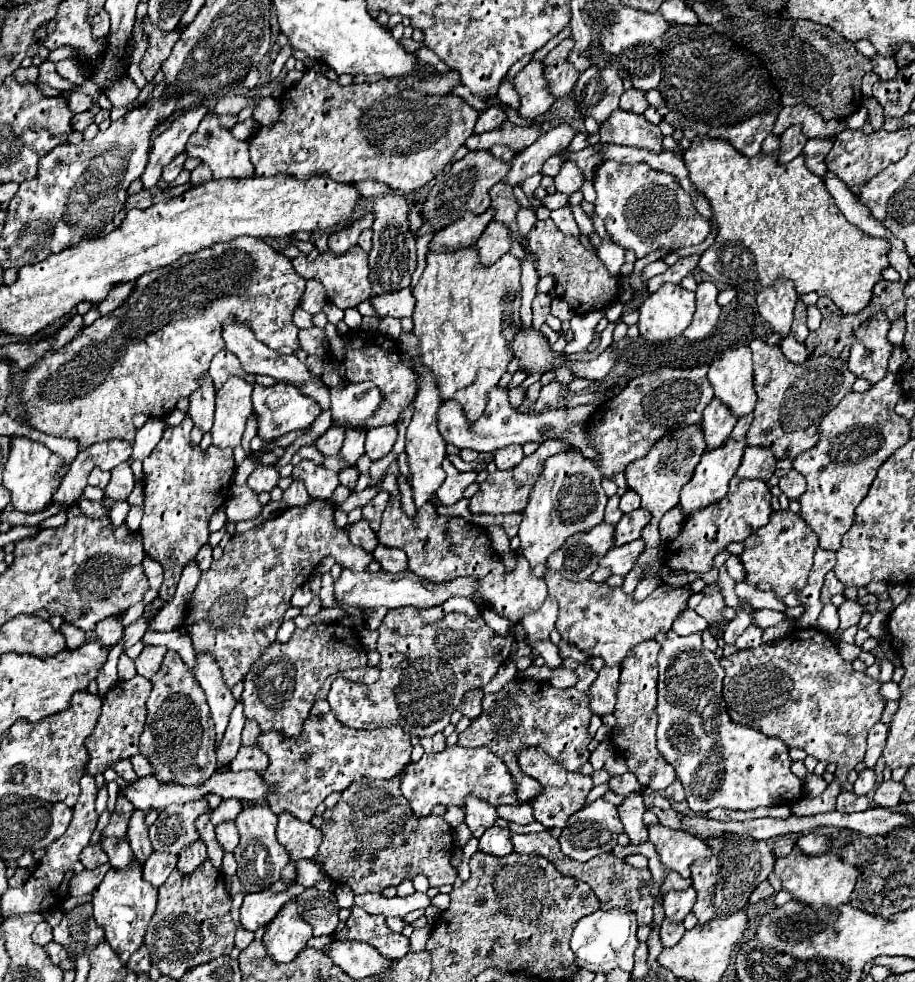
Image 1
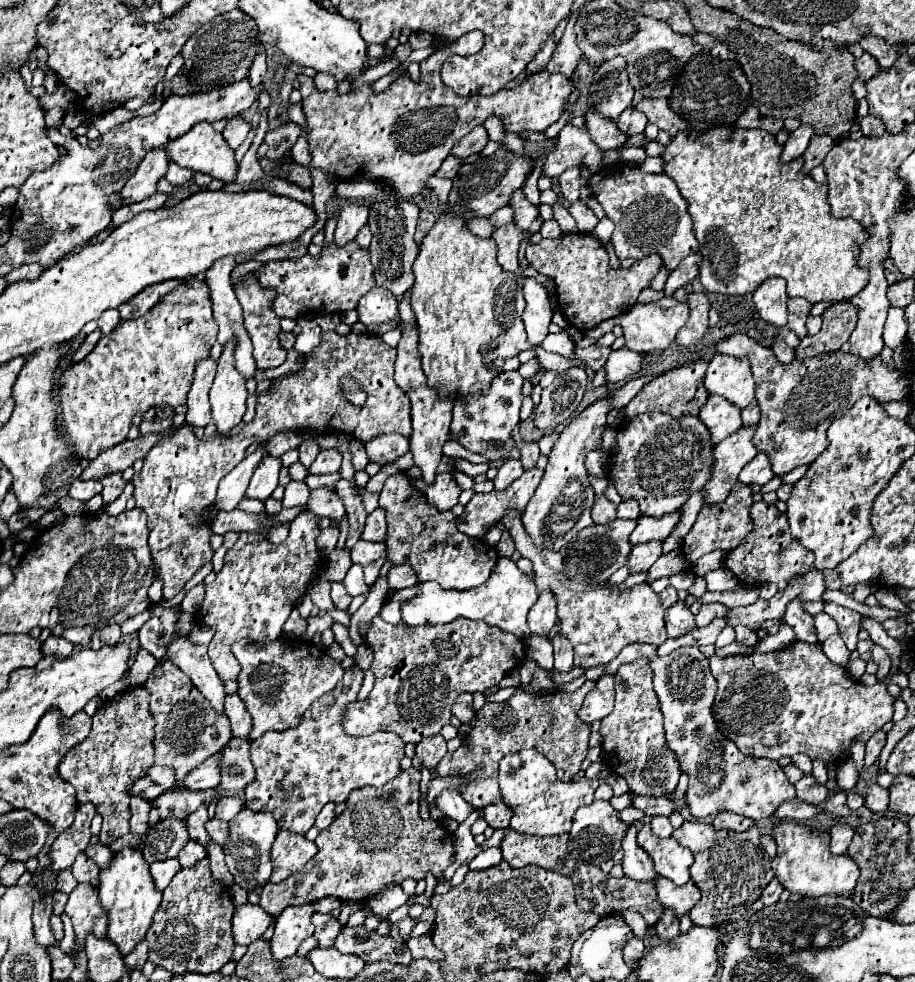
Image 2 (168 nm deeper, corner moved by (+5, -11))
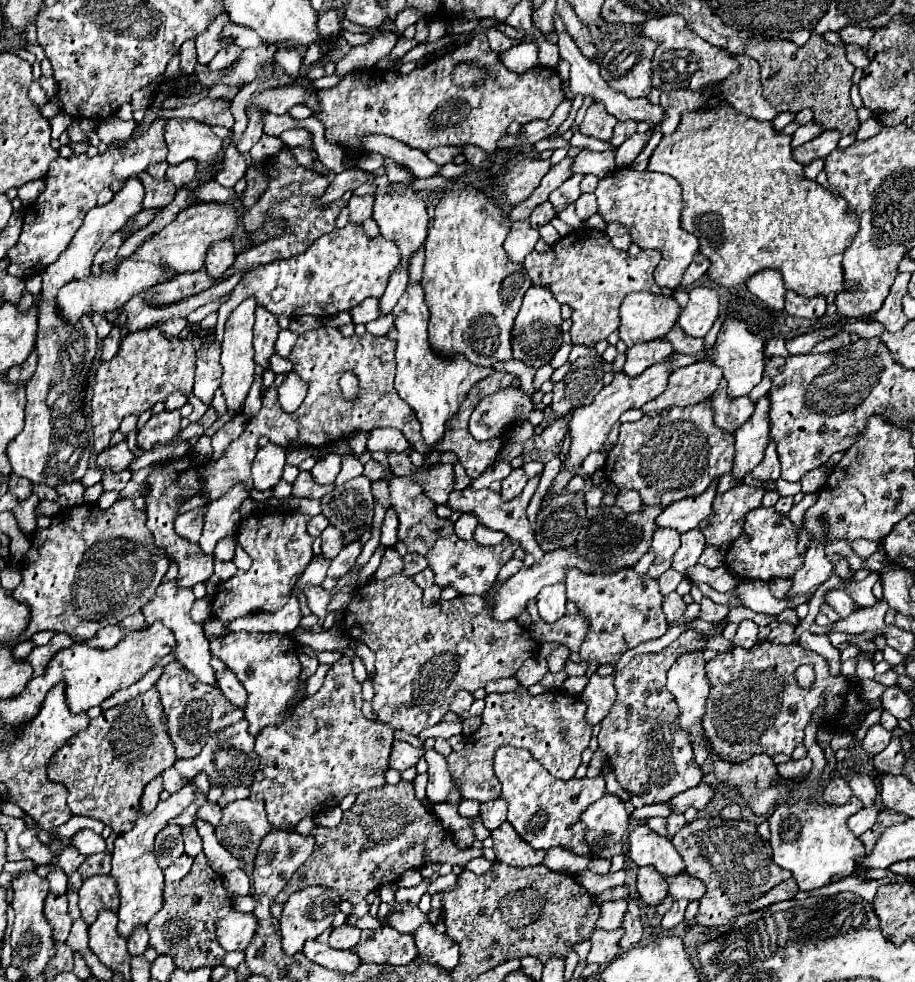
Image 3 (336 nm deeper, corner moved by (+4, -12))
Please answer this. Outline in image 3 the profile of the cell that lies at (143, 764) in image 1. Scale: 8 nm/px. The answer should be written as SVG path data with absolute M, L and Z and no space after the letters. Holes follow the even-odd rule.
M242 718L238 724L232 724L230 728L226 728L226 734L222 732L222 736L218 736L218 740L210 740L210 744L206 744L206 748L202 748L198 758L190 758L190 760L176 760L174 768L180 772L182 778L192 780L198 772L206 772L210 778L210 784L216 786L250 786L254 772L258 768L258 756L254 754L254 738L248 734L248 724Z

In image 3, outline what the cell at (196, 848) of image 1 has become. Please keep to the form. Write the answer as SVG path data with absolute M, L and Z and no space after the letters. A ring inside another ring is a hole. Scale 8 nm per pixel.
M182 828L182 836L184 836L184 844L186 844L186 854L190 858L194 858L196 854L202 852L202 840L200 840L196 828Z

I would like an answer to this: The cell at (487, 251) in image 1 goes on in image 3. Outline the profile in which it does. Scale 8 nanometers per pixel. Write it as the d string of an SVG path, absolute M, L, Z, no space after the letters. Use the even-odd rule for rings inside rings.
M528 220L514 222L506 236L506 242L504 242L504 252L506 252L508 260L514 264L522 264L526 254L530 250L534 250L534 244L538 242L538 238L540 238L538 230L530 228Z

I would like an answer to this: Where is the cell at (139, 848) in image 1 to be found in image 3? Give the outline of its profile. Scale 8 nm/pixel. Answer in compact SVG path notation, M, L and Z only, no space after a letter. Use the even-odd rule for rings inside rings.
M154 778L146 788L144 788L144 794L140 798L140 812L142 814L150 814L158 800L160 800L160 792L162 792L162 780L160 778Z

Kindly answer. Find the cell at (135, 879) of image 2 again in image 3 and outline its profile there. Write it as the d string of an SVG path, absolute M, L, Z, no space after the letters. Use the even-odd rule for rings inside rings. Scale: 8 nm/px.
M192 780L182 786L182 790L170 794L168 800L158 802L152 814L144 816L138 814L138 820L130 832L124 832L114 842L112 852L112 872L110 876L116 880L118 886L118 898L120 898L120 910L118 910L118 934L122 938L128 938L138 926L146 926L150 918L162 908L162 886L164 876L154 856L154 838L156 834L166 826L166 822L174 816L178 816L192 800L194 800L194 784Z

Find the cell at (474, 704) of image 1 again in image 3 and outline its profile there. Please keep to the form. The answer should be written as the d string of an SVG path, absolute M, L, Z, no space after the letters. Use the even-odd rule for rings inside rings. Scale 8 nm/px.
M460 690L460 692L454 696L454 702L450 704L450 710L452 710L454 714L464 714L464 712L470 710L472 702L474 702L474 696L472 696L470 692Z

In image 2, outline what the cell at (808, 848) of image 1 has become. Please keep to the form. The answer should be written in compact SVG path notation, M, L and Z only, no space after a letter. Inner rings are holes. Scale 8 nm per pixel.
M837 823L829 833L831 833L831 851L835 855L841 855L847 851L849 843L853 841L855 827L851 827L849 823Z

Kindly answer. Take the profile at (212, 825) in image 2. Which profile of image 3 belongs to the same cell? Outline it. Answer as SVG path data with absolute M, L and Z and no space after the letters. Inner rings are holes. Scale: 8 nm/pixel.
M206 802L206 804L198 810L198 818L202 818L204 822L208 822L208 824L212 824L212 826L216 828L218 822L220 822L220 818L222 818L222 808L220 808L218 804Z

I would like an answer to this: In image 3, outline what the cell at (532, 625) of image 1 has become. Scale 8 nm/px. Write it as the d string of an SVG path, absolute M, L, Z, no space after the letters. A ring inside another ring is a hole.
M554 584L554 586L542 588L542 592L536 598L536 604L538 604L540 618L546 624L552 624L558 618L562 618L564 616L564 606L566 606L566 588L564 588L564 584Z

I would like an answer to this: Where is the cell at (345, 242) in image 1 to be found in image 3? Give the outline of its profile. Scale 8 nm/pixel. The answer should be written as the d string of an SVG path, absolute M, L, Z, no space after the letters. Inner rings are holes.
M352 196L348 202L348 222L352 224L362 224L372 216L372 206L374 206L374 196Z

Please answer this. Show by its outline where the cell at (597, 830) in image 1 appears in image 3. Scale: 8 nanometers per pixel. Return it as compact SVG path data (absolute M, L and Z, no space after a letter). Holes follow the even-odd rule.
M606 792L600 800L588 806L582 814L582 822L586 826L584 842L592 856L610 860L622 852L622 838L628 834L630 816L618 796Z

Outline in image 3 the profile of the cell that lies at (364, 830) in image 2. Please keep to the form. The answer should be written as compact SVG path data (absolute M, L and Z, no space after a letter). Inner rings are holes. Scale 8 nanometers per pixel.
M404 780L394 786L384 784L378 790L358 794L354 806L344 812L336 828L318 826L312 836L316 838L314 852L274 898L274 904L284 904L290 894L308 886L338 890L342 900L358 904L368 892L396 882L406 870L430 862L466 866L472 858L482 856L482 850L458 848L452 842L452 834L444 830L434 812L416 800L414 782Z

